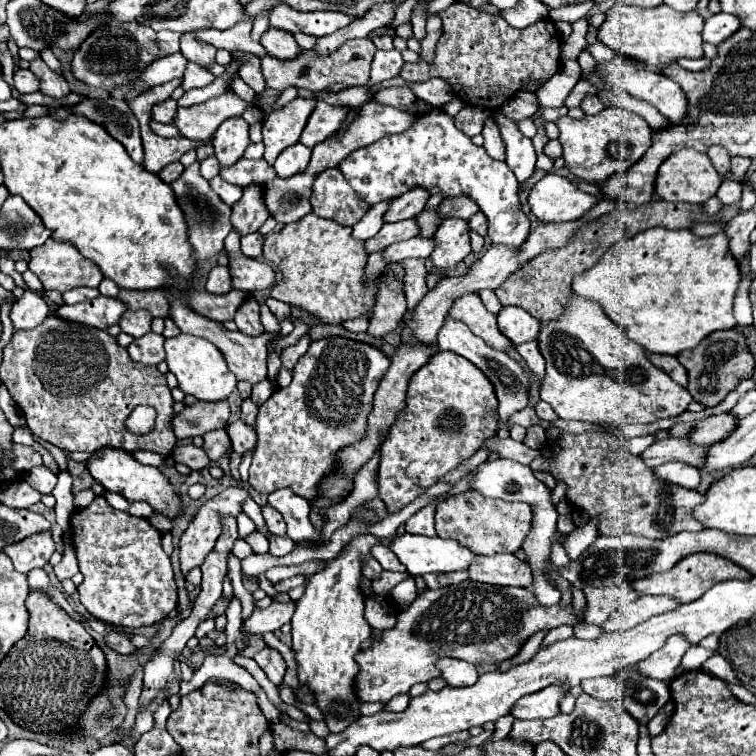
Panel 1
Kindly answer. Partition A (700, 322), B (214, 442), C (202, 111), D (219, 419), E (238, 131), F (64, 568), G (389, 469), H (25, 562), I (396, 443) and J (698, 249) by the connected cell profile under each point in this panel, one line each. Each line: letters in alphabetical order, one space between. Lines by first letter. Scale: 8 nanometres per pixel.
A J
B
C
D
E
F
G I
H

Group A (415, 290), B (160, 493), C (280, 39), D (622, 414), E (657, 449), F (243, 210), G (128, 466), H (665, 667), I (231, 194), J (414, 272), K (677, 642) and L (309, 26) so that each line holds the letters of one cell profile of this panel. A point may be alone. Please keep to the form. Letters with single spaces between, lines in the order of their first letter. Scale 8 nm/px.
A J
B G
C
D
E
F
H K
I
L

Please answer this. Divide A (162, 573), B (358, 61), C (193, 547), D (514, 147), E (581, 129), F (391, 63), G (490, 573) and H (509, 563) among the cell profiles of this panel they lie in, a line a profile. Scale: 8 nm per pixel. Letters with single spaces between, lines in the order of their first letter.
A
B
C
D
E
F
G H

